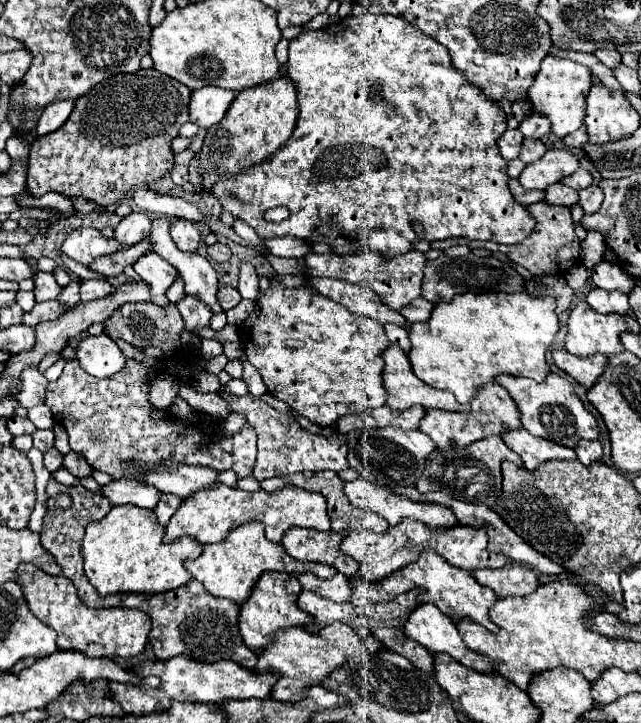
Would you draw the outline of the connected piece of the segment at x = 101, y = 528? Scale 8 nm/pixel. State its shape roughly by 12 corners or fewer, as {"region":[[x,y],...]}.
{"region":[[117,505],[81,539],[101,597],[185,585],[203,545],[163,543],[151,509]]}

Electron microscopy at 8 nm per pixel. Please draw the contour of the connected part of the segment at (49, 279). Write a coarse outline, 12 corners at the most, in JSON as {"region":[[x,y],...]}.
{"region":[[51,273],[35,277],[35,299],[49,301],[61,293]]}

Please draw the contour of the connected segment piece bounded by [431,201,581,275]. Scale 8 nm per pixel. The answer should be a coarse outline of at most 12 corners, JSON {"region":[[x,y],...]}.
{"region":[[527,207],[533,233],[517,245],[433,241],[505,253],[533,275],[561,275],[579,263],[569,207]]}

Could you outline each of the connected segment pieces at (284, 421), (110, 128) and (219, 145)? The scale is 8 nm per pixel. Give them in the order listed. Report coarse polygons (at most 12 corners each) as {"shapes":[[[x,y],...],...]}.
{"shapes":[[[225,391],[257,433],[253,477],[343,471],[345,435],[309,433],[291,415]],[[113,75],[33,141],[27,191],[103,207],[171,171],[183,83]],[[289,77],[239,91],[199,151],[203,189],[291,137]]]}

